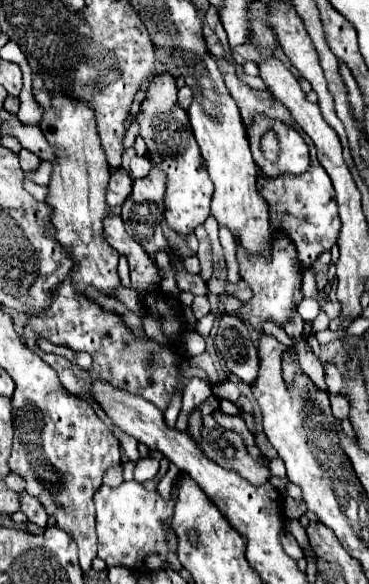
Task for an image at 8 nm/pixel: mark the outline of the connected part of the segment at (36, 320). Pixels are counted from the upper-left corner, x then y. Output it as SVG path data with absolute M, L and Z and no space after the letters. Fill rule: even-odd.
M69 273L61 281L61 285L49 293L49 305L41 313L31 315L31 351L37 353L45 363L49 363L55 369L61 383L71 395L77 395L79 399L87 401L93 407L97 405L97 401L93 399L91 389L97 381L105 381L117 389L139 395L149 403L155 403L155 407L161 411L169 407L173 395L181 393L183 387L193 377L203 379L207 383L227 383L227 377L219 369L215 369L213 359L207 351L195 357L185 353L183 335L187 331L187 323L183 317L183 307L177 299L169 297L161 287L157 287L153 291L143 293L139 297L139 305L147 315L151 315L161 325L165 335L165 345L157 343L147 335L137 337L127 329L127 325L121 321L119 315L105 311L97 303L83 297L81 293L75 293L75 287L71 287L71 273ZM37 335L43 335L55 345L67 345L73 351L91 353L93 355L91 369L83 371L71 361L65 361L65 357L43 353L37 347L37 339L35 339Z

